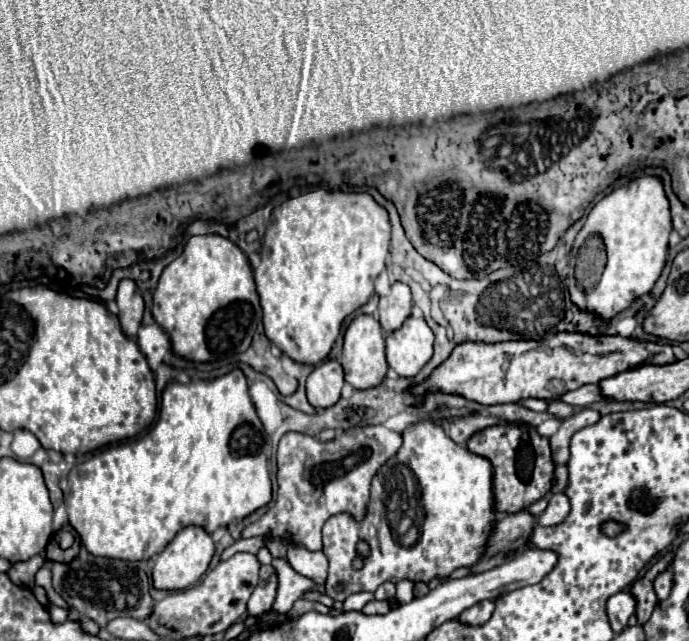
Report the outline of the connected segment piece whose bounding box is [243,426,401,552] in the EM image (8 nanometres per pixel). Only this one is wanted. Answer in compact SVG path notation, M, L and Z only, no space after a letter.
M385 426L351 428L327 444L299 432L287 432L277 450L277 500L255 524L243 530L243 538L271 536L301 544L311 552L322 550L321 528L329 516L349 512L357 522L365 518L371 480L385 460L397 454L397 448L401 448L401 434Z

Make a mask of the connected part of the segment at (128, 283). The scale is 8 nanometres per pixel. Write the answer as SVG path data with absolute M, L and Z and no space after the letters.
M123 280L117 290L117 306L119 306L119 320L125 336L135 338L143 318L143 298L133 280Z

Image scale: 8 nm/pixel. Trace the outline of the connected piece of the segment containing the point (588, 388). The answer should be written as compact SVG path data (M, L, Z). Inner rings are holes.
M585 384L577 390L571 390L571 392L565 392L565 396L557 398L559 402L565 402L569 406L589 406L589 404L595 404L595 402L611 402L607 396L601 396L601 388L599 384Z

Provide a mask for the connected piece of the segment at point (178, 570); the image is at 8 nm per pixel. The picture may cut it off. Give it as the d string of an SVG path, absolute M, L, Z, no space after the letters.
M187 526L183 528L173 542L157 556L155 566L153 566L153 586L157 590L185 590L189 586L193 586L209 568L209 562L215 554L215 544L211 540L211 536L199 528L199 526Z

